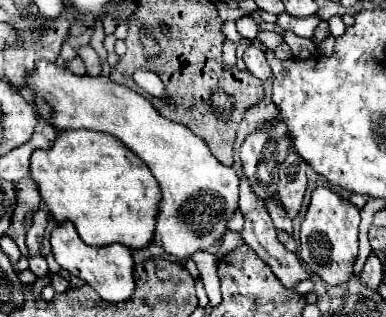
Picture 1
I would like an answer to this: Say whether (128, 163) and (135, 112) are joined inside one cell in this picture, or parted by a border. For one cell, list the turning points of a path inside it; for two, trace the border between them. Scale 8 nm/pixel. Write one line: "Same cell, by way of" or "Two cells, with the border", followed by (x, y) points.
Two cells, with the border (58, 133), (70, 130), (108, 133), (143, 161), (157, 180), (162, 191), (162, 199), (160, 204), (158, 204), (159, 210), (154, 239)

